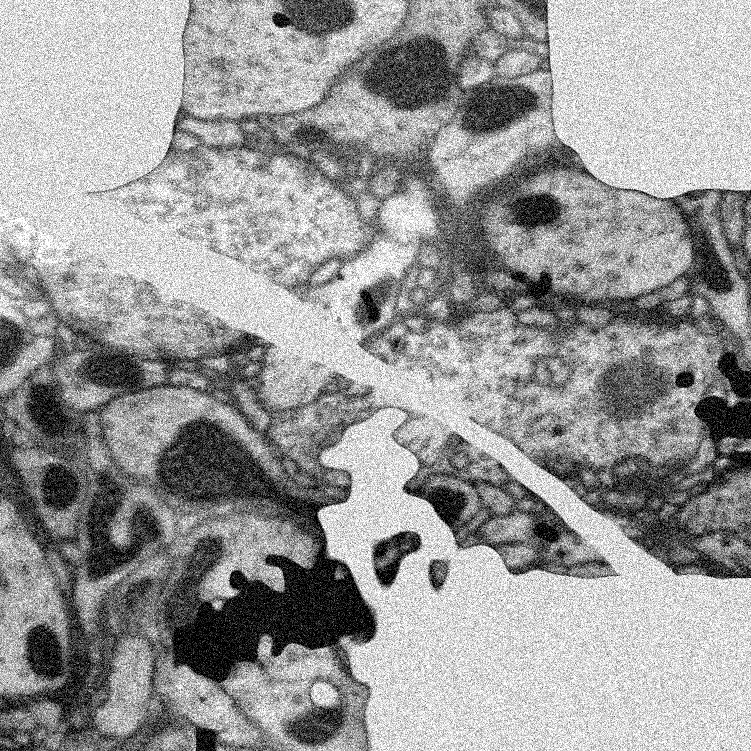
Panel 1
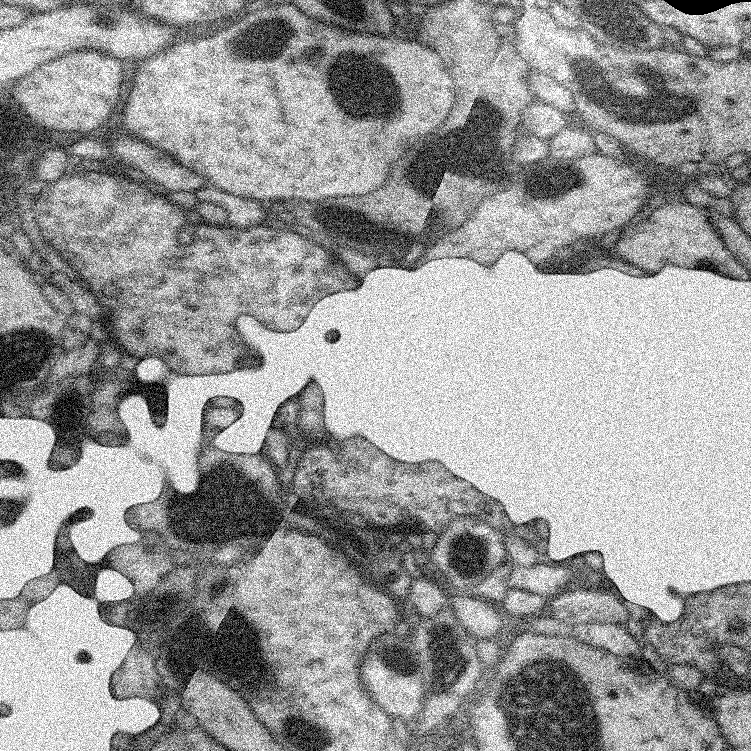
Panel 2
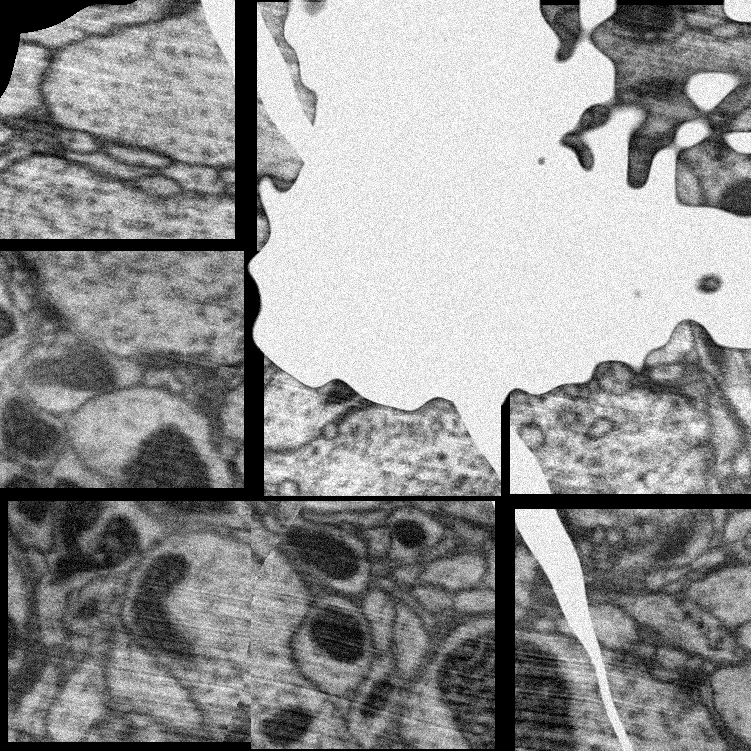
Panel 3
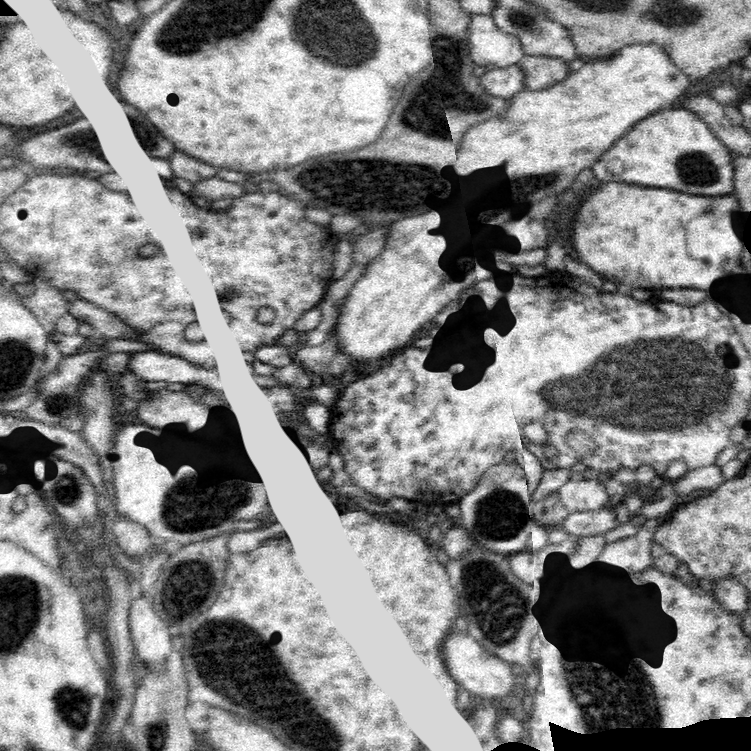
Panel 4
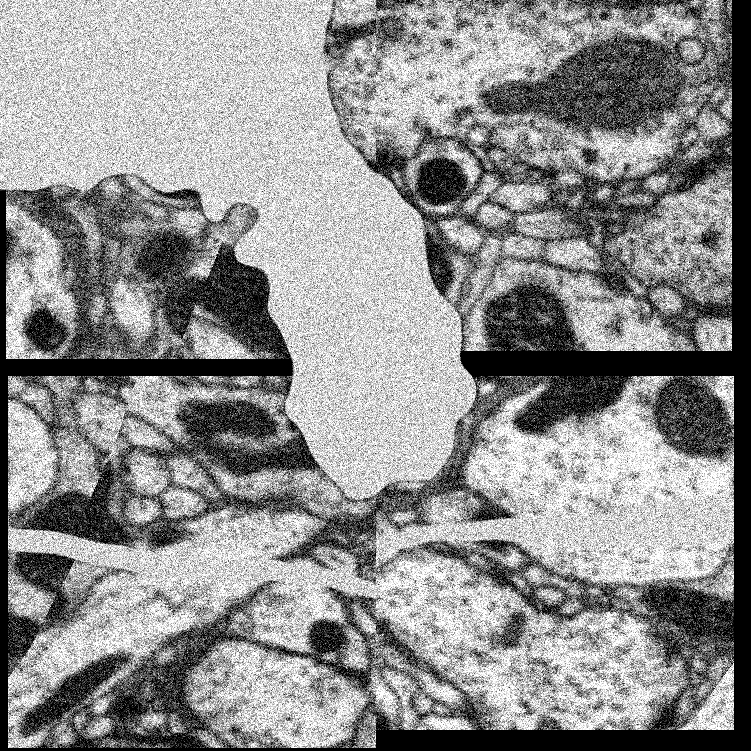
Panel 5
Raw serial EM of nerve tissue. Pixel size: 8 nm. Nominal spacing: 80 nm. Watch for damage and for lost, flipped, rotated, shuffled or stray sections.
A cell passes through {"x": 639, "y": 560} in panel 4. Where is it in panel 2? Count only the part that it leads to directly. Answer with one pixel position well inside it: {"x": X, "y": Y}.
{"x": 614, "y": 639}

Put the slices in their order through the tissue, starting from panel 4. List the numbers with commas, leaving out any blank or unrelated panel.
4, 5, 2, 1, 3

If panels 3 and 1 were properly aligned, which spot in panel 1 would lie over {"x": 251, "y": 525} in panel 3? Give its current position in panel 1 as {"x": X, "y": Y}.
{"x": 289, "y": 487}

